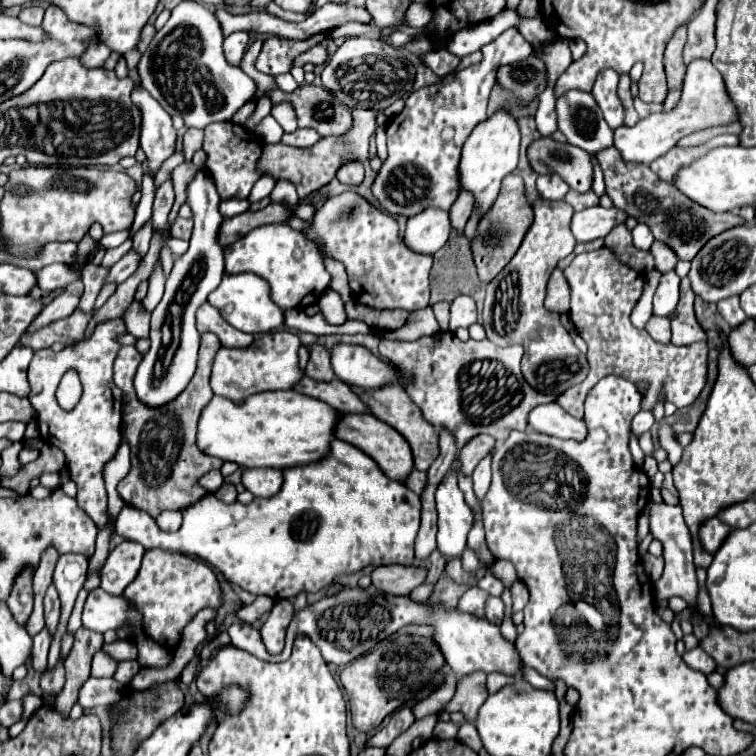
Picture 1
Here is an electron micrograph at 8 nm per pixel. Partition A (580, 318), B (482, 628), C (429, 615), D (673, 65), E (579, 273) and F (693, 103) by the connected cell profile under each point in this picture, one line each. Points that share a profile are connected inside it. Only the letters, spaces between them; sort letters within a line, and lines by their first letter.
A E
B C
D
F

